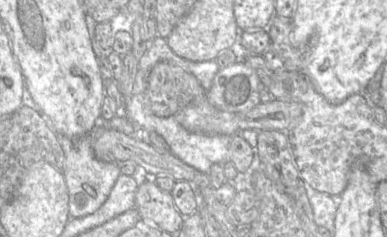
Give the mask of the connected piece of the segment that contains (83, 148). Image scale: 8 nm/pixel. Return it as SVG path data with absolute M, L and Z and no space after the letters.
M57 133L57 140L64 152L64 169L62 171L69 196L70 218L80 218L96 212L107 200L118 179L120 166L116 163L106 163L98 160L92 149L95 135L83 135L70 138Z

